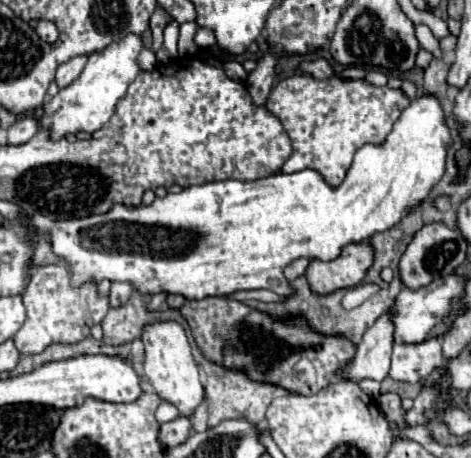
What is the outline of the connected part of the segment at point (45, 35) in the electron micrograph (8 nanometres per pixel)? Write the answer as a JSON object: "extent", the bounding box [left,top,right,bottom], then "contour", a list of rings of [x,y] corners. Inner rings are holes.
{"extent":[36,20,58,42],"contour":[[[40,20],[38,26],[36,26],[36,32],[38,32],[38,36],[40,36],[42,40],[46,40],[46,42],[56,42],[56,40],[58,40],[58,28],[56,28],[56,24],[50,22],[50,20]]]}

